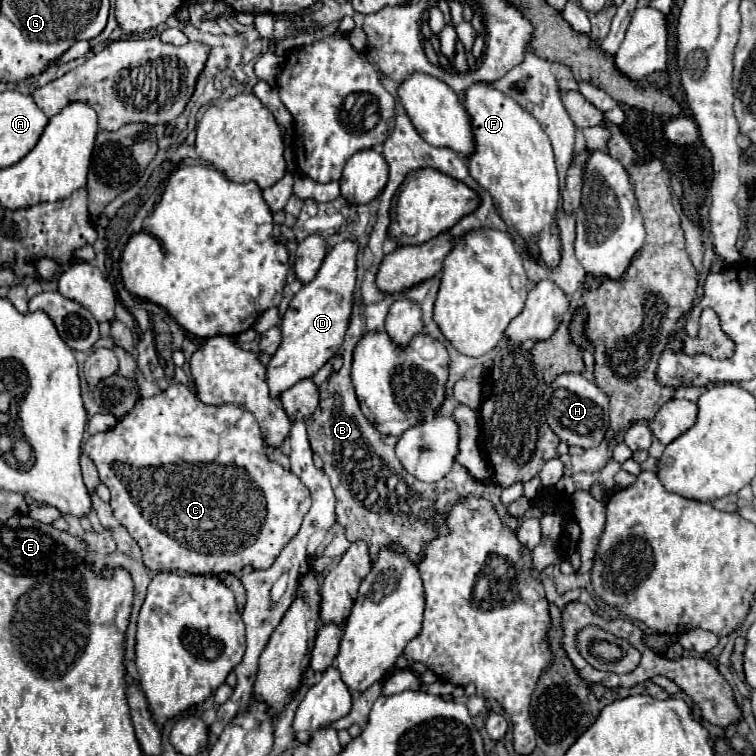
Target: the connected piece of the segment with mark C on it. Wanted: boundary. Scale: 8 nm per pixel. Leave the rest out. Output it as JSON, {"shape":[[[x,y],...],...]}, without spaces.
{"shape":[[[169,385],[165,391],[151,399],[139,399],[137,405],[127,413],[123,419],[117,421],[117,425],[109,431],[91,435],[85,445],[83,453],[89,455],[99,471],[101,483],[105,483],[111,491],[111,507],[115,519],[129,531],[129,535],[139,543],[143,551],[143,563],[151,571],[185,571],[185,573],[215,573],[215,575],[227,575],[227,573],[241,573],[243,567],[253,567],[253,569],[269,569],[275,561],[275,557],[283,551],[283,545],[295,537],[299,531],[299,525],[303,523],[303,517],[307,515],[311,507],[311,495],[309,489],[291,473],[289,469],[281,467],[279,463],[271,461],[265,453],[265,441],[259,429],[259,423],[255,421],[253,413],[247,413],[247,409],[223,403],[223,405],[207,405],[197,399],[197,395],[187,387],[187,385]]]}

